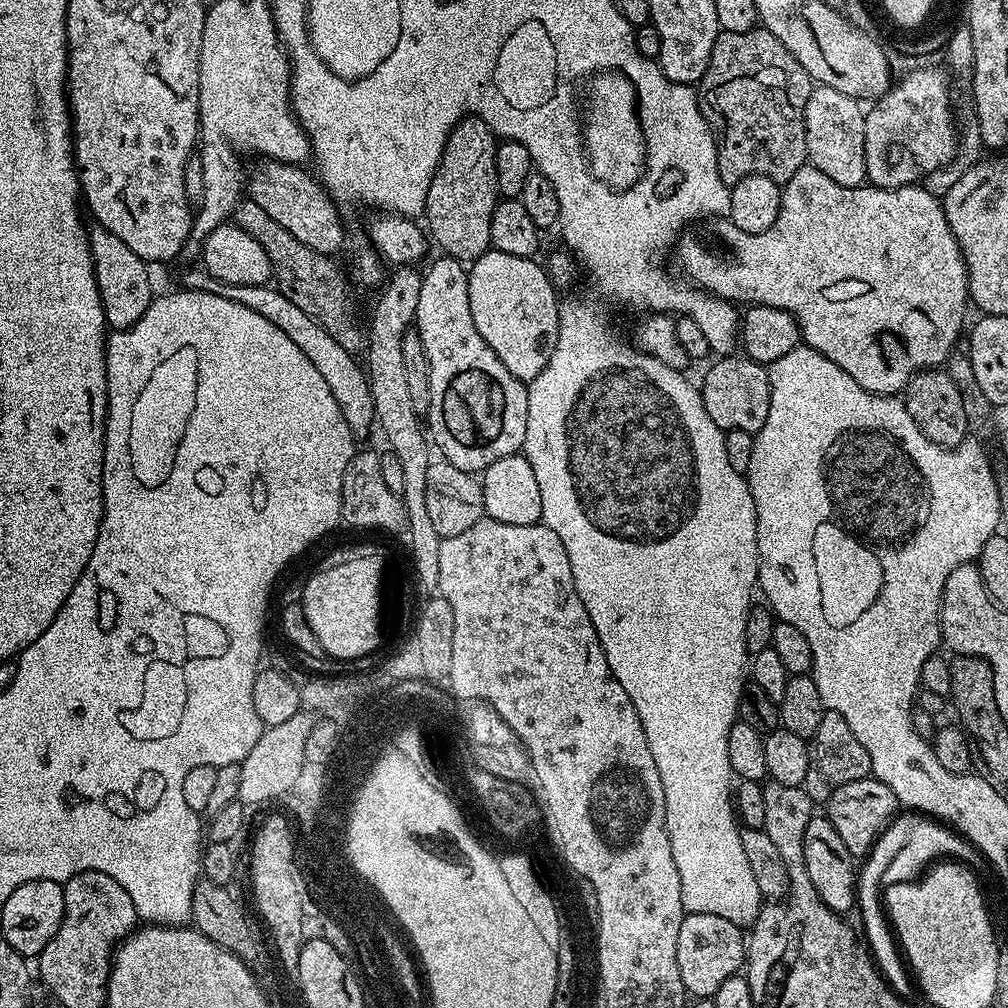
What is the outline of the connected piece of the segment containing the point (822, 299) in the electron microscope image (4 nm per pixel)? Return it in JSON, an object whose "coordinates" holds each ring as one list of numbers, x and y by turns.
{"coordinates":[[805,166,798,169,781,187,778,218,774,218,774,226,770,226,770,230,762,230,762,234,742,238,738,226,734,226,732,220,709,218,685,228,674,245,674,256,675,252,681,270,689,276,687,279,697,289,711,292,714,296,721,296,722,299,735,302,740,306,761,304,762,306,774,306,778,310,786,310,798,322,800,335,807,347,813,348,815,352,826,358,830,358,830,362,834,362,834,366,846,370,846,374,850,374,850,378,854,378,854,382,858,382,858,386,862,386,867,392,873,392,879,396,896,396,903,393,914,373,926,368,940,368,947,365,948,357,957,347,956,339,959,338,960,331,962,331,961,336,965,331,964,311,970,308,970,297,964,255,961,254,958,242,946,222,941,197,928,191,924,186,847,188,828,178,822,171]]}

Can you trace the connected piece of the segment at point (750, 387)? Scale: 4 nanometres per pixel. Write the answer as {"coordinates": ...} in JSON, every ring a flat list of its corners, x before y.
{"coordinates":[[724,354,704,376,704,384,699,385,700,397,706,406,706,414,714,421,714,426,730,430,746,430,757,433,770,414,770,382,768,369,757,360,750,360,743,354]]}

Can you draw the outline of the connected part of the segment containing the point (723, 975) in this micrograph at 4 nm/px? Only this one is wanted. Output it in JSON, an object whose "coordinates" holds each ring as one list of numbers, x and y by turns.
{"coordinates":[[718,914,685,915,678,929,678,974,682,974,684,991,692,998,711,998,726,982,726,978,737,975,746,964,746,936,741,925,730,922,730,918,718,918]]}

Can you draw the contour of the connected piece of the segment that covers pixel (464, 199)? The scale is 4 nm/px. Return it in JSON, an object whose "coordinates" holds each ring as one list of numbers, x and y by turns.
{"coordinates":[[465,116,454,126,454,130,446,138,446,146,442,150,442,158,434,170,434,178,426,194,426,206,423,219,426,223,426,232,431,243,440,247,439,251,446,256,453,256,461,262,477,260,483,252,492,248,490,238,490,218,494,218,494,210,498,203,496,191,496,175,494,174,494,154,498,140,493,136,490,126,482,122,477,116]]}

